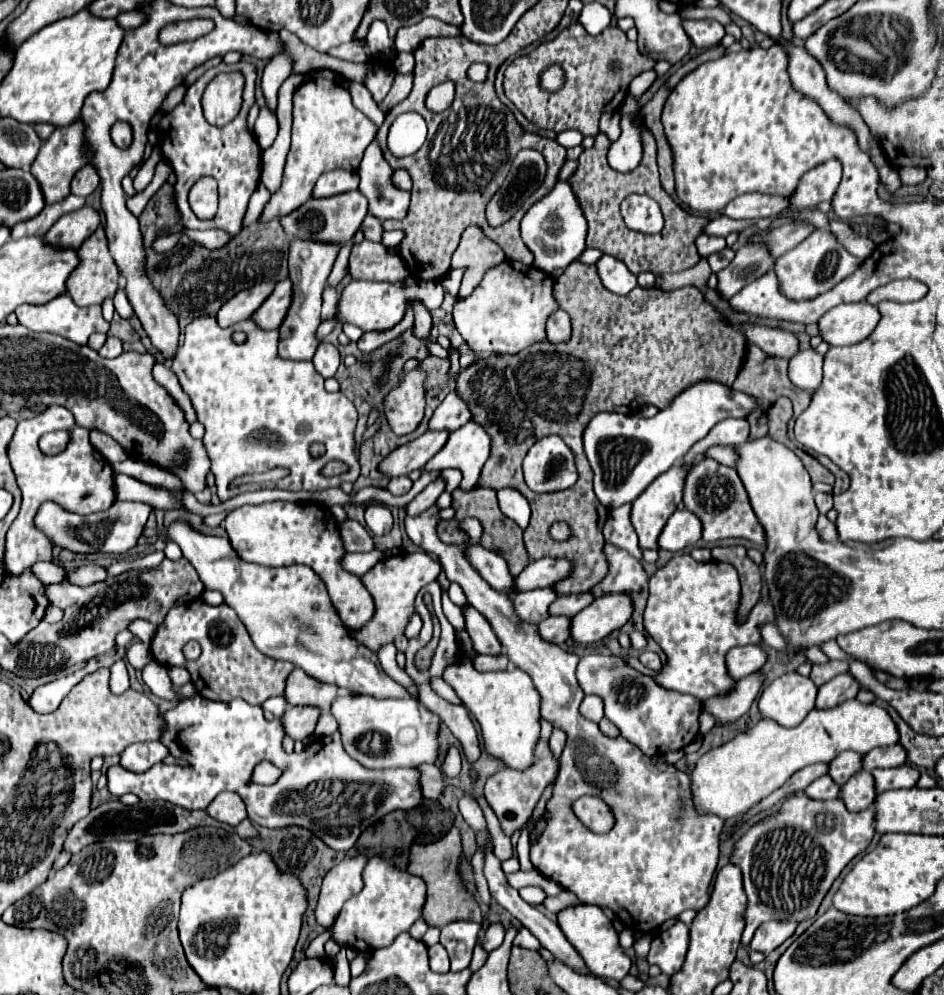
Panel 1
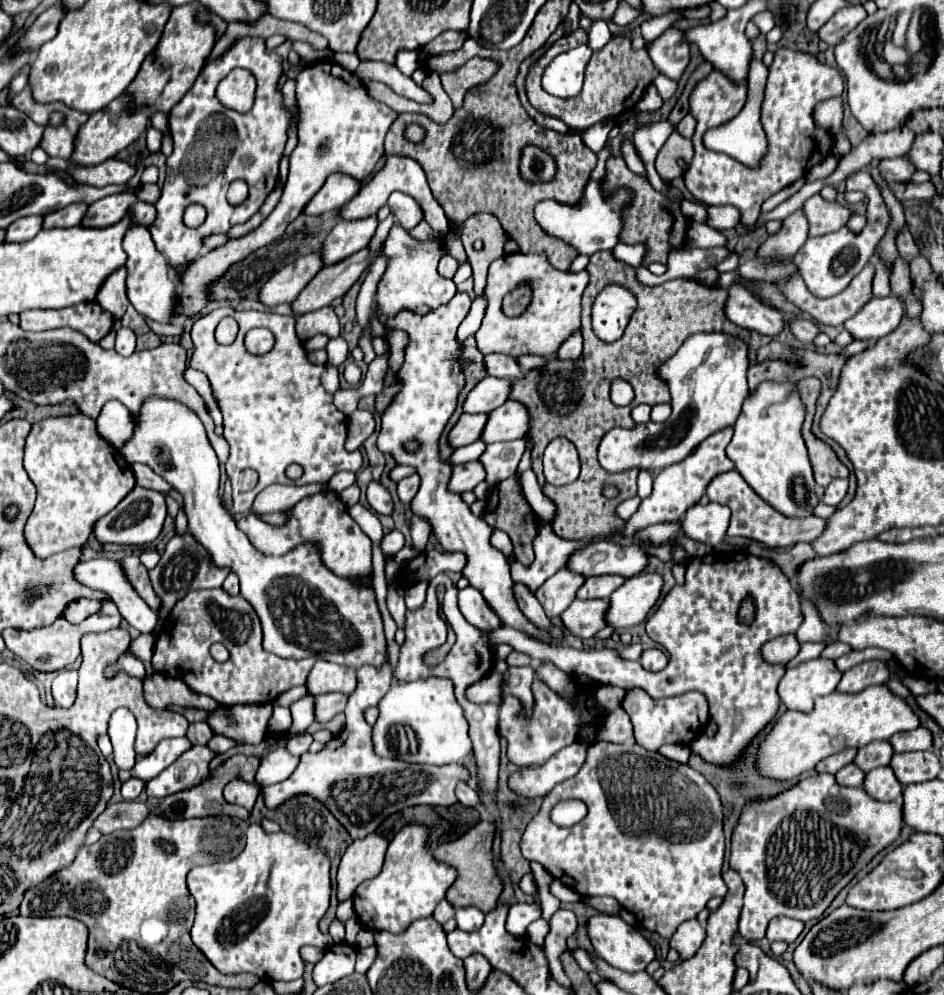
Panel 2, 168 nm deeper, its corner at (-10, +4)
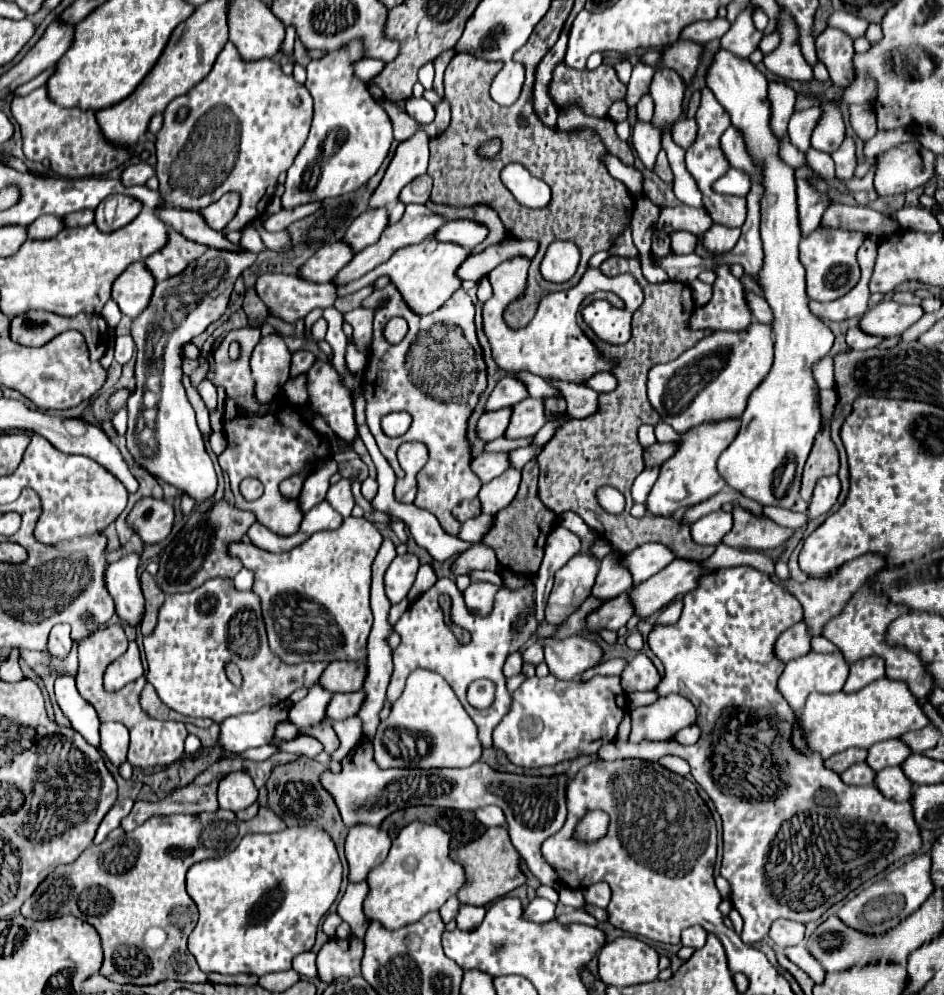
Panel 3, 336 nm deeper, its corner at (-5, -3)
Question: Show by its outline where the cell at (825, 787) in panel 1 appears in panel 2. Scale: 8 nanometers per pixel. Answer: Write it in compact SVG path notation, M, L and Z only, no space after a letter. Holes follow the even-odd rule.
M849 763L849 765L843 767L835 777L837 777L837 783L839 783L839 785L859 787L859 785L863 785L865 773L863 773L859 767L855 767L855 763Z

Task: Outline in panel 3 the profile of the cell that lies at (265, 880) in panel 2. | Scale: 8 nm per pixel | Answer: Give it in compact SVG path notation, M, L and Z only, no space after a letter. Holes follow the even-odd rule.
M300 826L276 834L246 834L238 848L228 856L198 862L188 870L186 890L200 912L198 924L188 938L188 950L206 974L264 976L290 970L294 954L312 950L318 922L336 900L340 882L342 864L332 838L324 830L318 830L316 826Z

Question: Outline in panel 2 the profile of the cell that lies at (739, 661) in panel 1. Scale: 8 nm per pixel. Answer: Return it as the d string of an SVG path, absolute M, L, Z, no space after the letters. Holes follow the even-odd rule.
M791 633L791 635L775 637L773 641L765 643L761 653L763 653L765 661L769 661L769 663L789 663L799 653L799 649L801 649L801 645L799 645L797 637Z

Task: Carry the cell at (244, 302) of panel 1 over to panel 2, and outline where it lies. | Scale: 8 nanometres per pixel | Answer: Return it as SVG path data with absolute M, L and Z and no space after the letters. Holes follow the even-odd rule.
M309 253L305 257L295 259L291 265L285 265L277 271L259 293L259 299L267 307L275 307L279 303L293 303L295 295L307 287L307 283L323 269L321 253Z

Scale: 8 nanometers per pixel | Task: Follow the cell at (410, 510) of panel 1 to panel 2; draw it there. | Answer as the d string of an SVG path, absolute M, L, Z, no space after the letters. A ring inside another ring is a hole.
M477 459L477 461L469 461L453 467L449 489L457 493L473 491L481 481L485 481L485 471L483 471L483 463L479 463Z

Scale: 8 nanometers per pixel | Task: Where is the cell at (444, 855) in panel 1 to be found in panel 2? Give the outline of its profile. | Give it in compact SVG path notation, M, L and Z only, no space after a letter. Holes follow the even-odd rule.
M481 821L473 829L469 829L463 837L459 837L457 841L445 843L433 851L437 861L449 863L451 867L455 867L459 871L457 881L447 891L447 899L455 905L455 909L473 905L473 907L479 907L483 913L489 913L497 905L497 897L503 891L503 881L501 881L499 871L495 867L495 855L493 855L495 833L497 833L495 823Z

